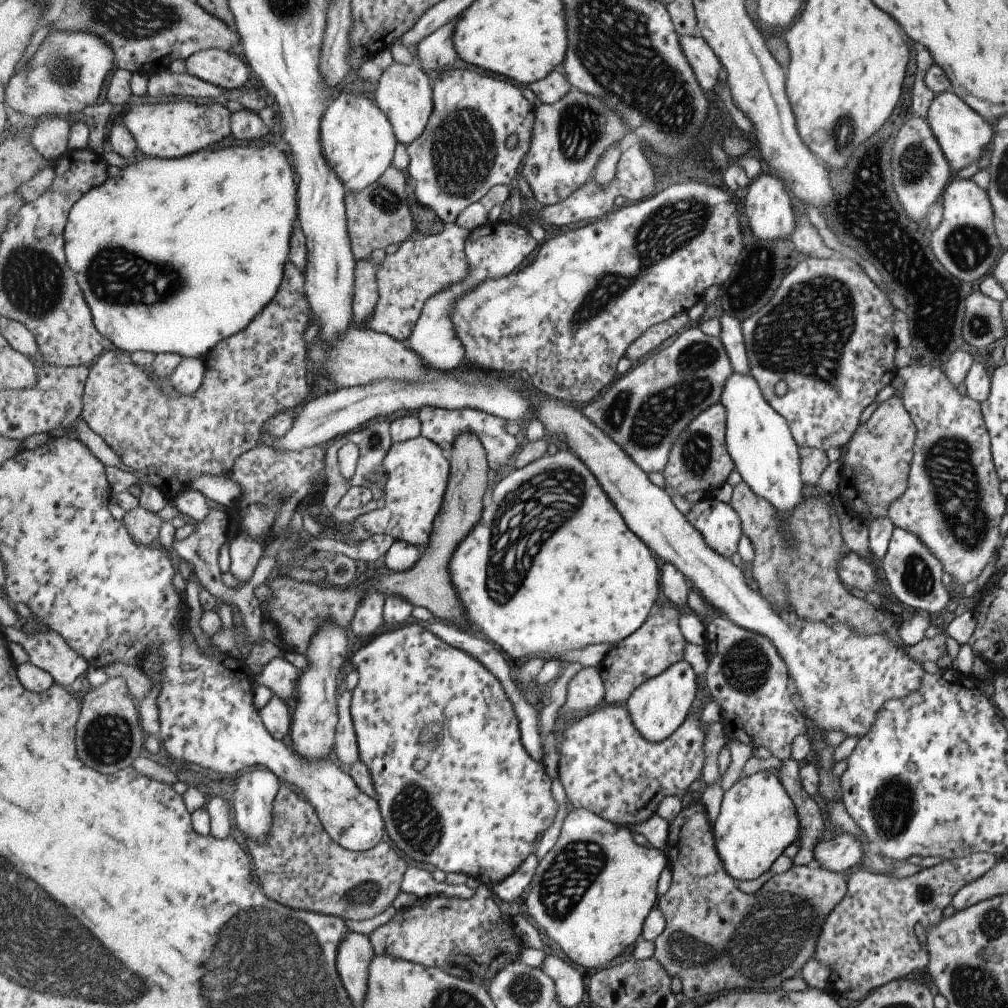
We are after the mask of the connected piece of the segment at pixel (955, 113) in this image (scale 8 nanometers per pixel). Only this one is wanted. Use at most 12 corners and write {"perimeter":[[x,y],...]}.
{"perimeter":[[951,92],[925,120],[953,175],[992,139],[992,126]]}

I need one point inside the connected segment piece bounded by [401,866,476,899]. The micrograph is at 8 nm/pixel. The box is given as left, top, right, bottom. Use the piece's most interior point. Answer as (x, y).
(421, 882)

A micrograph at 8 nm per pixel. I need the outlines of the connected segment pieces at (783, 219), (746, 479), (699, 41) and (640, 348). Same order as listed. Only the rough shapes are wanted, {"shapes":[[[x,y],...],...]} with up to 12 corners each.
{"shapes":[[[769,172],[746,187],[751,232],[789,236],[794,224],[786,186]],[[750,373],[720,403],[742,482],[778,512],[802,499],[798,446]],[[702,36],[680,43],[703,89],[712,89],[720,62]],[[683,311],[652,326],[628,348],[636,363],[692,324]]]}

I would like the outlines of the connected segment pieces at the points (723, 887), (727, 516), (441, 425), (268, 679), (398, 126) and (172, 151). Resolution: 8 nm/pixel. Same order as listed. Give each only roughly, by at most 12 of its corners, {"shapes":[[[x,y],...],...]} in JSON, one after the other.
{"shapes":[[[700,801],[670,825],[654,956],[687,1001],[771,990],[811,958],[847,873],[743,894]],[[712,495],[692,500],[685,515],[713,552],[737,550],[739,514]],[[424,406],[422,435],[448,455],[461,434],[478,436],[495,478],[519,442],[506,418],[471,407]],[[273,657],[254,678],[284,700],[295,696],[301,671],[286,657]],[[394,62],[370,93],[399,143],[424,134],[433,79]],[[217,102],[138,104],[123,122],[143,154],[178,159],[232,134]]]}

